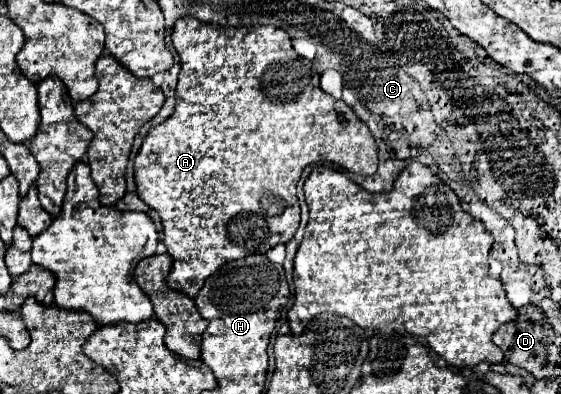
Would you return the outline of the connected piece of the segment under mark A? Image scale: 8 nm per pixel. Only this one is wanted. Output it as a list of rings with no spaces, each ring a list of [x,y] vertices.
[[[180,18],[172,28],[172,44],[182,62],[176,108],[168,120],[146,134],[134,162],[134,178],[138,196],[162,218],[162,242],[174,258],[168,286],[196,296],[204,280],[224,262],[250,252],[268,252],[276,244],[292,240],[300,224],[296,184],[308,164],[322,160],[370,176],[378,168],[378,148],[354,110],[320,90],[314,62],[294,52],[290,36],[282,28],[214,28],[196,18]]]

